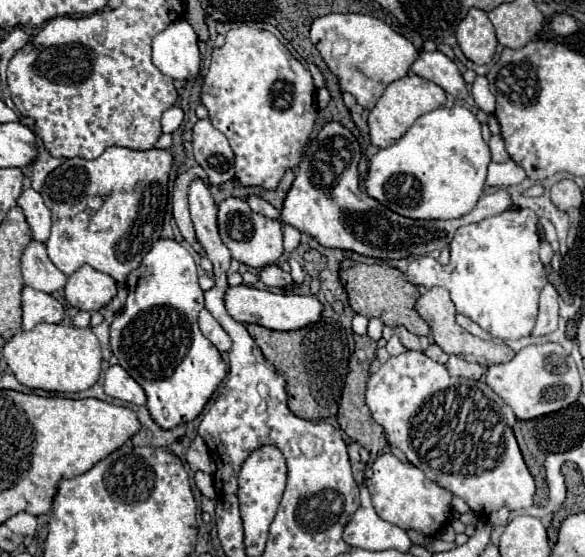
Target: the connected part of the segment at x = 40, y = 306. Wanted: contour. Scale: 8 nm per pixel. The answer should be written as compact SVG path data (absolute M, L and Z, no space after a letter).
M24 286L22 290L22 330L32 330L40 322L62 322L64 306L46 292Z

